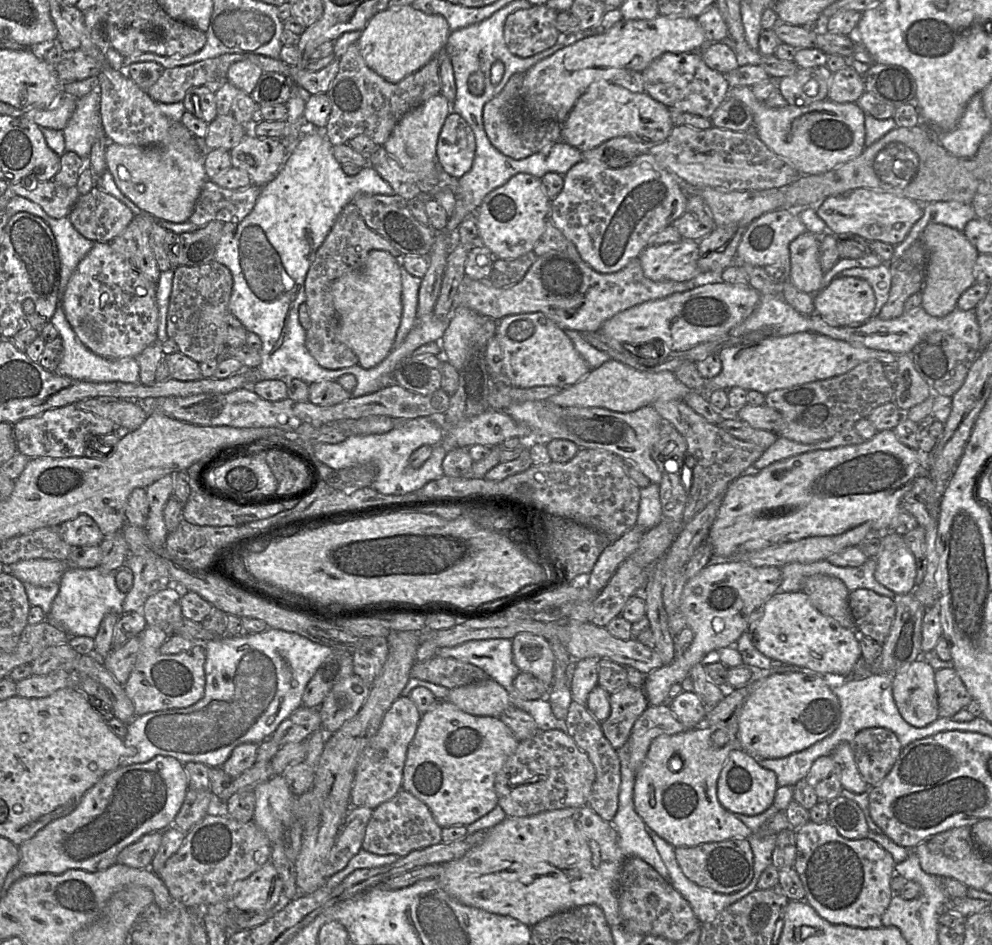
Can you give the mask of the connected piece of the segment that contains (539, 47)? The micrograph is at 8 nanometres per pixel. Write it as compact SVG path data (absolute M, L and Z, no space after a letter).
M545 4L510 14L504 24L504 40L509 51L528 58L554 46L561 36L556 28L558 13Z

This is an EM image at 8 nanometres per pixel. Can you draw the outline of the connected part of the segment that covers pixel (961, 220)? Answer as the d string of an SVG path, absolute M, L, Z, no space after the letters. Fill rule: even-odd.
M955 200L932 201L921 205L923 215L913 225L904 240L894 246L892 259L898 259L912 243L918 241L921 233L930 223L943 224L963 231L966 224L976 218L971 204Z

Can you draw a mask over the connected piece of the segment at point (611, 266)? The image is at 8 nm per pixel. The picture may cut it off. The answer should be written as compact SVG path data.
M647 153L635 157L622 167L613 168L604 163L581 161L564 174L564 185L559 195L551 200L550 219L570 240L580 257L595 271L603 274L623 269L649 246L650 238L679 218L685 211L688 192L686 185L661 167Z

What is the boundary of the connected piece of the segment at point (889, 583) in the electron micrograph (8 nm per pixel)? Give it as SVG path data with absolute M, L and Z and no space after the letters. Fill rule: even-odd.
M893 530L881 533L881 546L876 558L875 579L895 594L907 594L915 588L915 558L903 535Z

